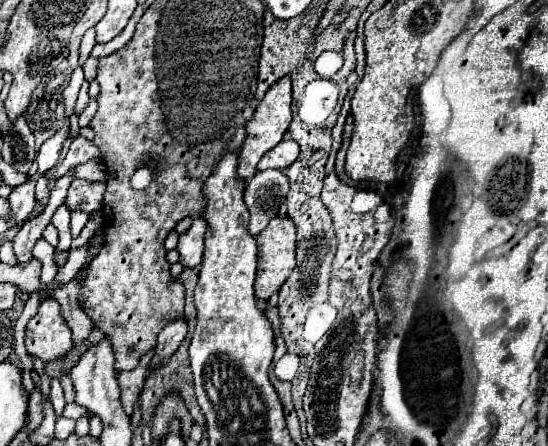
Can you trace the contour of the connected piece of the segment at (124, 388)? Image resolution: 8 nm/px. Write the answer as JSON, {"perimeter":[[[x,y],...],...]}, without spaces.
{"perimeter":[[[150,349],[144,357],[140,357],[140,363],[132,369],[132,371],[118,371],[118,385],[120,385],[120,401],[124,411],[130,415],[134,403],[138,401],[142,387],[144,387],[144,379],[146,379],[146,367],[152,359],[152,353],[156,349]]]}

